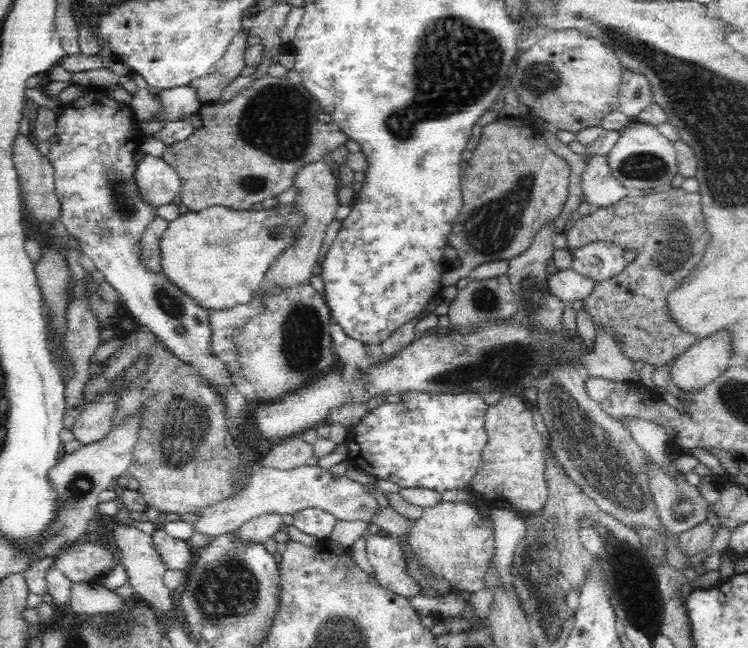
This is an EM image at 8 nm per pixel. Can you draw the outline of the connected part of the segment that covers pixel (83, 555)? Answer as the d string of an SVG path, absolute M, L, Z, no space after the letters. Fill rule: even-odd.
M98 541L73 543L55 557L55 565L70 582L97 583L108 568L118 563L116 555Z

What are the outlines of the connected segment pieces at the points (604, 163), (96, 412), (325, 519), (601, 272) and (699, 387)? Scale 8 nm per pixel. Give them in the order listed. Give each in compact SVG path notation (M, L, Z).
M607 155L585 159L581 174L581 188L585 201L594 209L606 208L624 198L629 190L611 173Z
M100 398L88 405L70 429L81 445L97 443L112 429L110 419L114 413L114 398Z
M305 508L293 514L293 525L304 534L316 536L318 541L331 537L336 521L335 516L321 508Z
M591 242L572 250L572 268L578 274L587 275L602 282L616 276L629 263L624 259L625 250L611 242Z
M718 331L709 338L695 343L684 354L677 357L670 368L670 376L684 393L700 393L709 382L721 376L730 365L730 337L725 331Z

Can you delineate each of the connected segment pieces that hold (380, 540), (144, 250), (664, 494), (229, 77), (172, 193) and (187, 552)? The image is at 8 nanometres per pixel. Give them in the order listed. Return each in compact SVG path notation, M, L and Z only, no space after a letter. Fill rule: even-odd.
M368 532L365 542L367 558L373 566L373 572L380 586L384 586L384 588L404 598L422 594L422 587L407 569L407 558L404 557L403 547L400 546L400 540L395 534L382 533L374 535Z
M157 214L141 234L138 257L141 264L152 272L161 272L161 264L158 257L158 243L160 242L161 234L167 226L168 221Z
M660 467L651 470L651 493L656 514L669 532L682 534L708 518L709 505L696 486L680 474L674 479Z
M242 30L226 47L226 52L200 78L191 80L189 85L196 91L202 104L217 102L226 88L244 68L244 52L248 48L249 32Z
M144 154L137 162L133 178L139 197L153 208L170 204L179 196L180 176L163 157Z
M156 529L151 537L166 569L188 570L192 564L192 546L187 541L172 538L162 529Z

